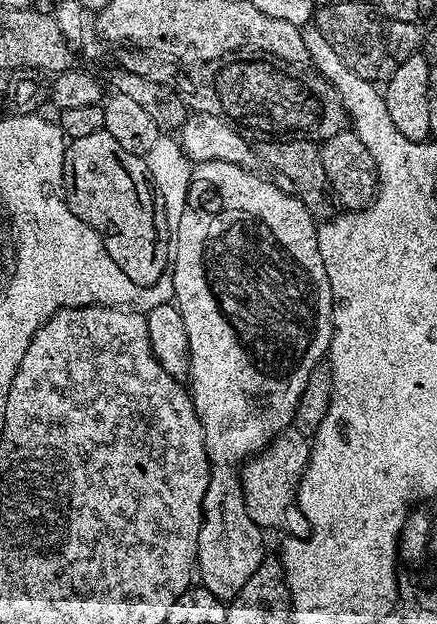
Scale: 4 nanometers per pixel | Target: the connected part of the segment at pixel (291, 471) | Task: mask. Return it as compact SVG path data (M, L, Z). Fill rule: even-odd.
M289 428L278 434L267 448L261 450L259 454L252 455L239 467L238 477L240 479L240 492L244 496L244 507L248 509L250 520L254 520L256 526L261 528L276 526L287 516L288 509L293 509L296 501L296 485L300 483L300 478L304 475L309 449L309 435L298 432L295 428Z

